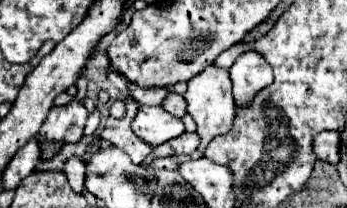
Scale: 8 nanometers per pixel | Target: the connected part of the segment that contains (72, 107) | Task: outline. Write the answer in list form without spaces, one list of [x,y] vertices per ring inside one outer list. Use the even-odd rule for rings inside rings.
[[[71,100],[65,106],[53,106],[39,134],[53,142],[63,142],[63,144],[77,142],[83,136],[87,116],[89,114],[85,106],[77,100]]]

